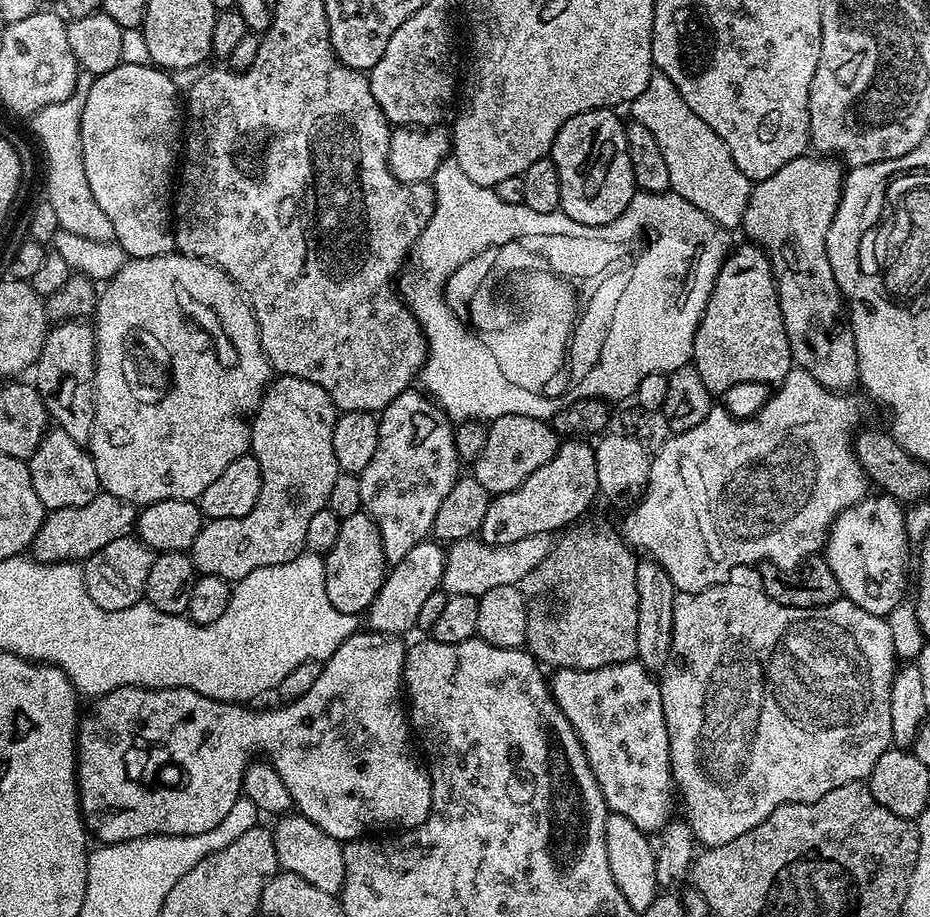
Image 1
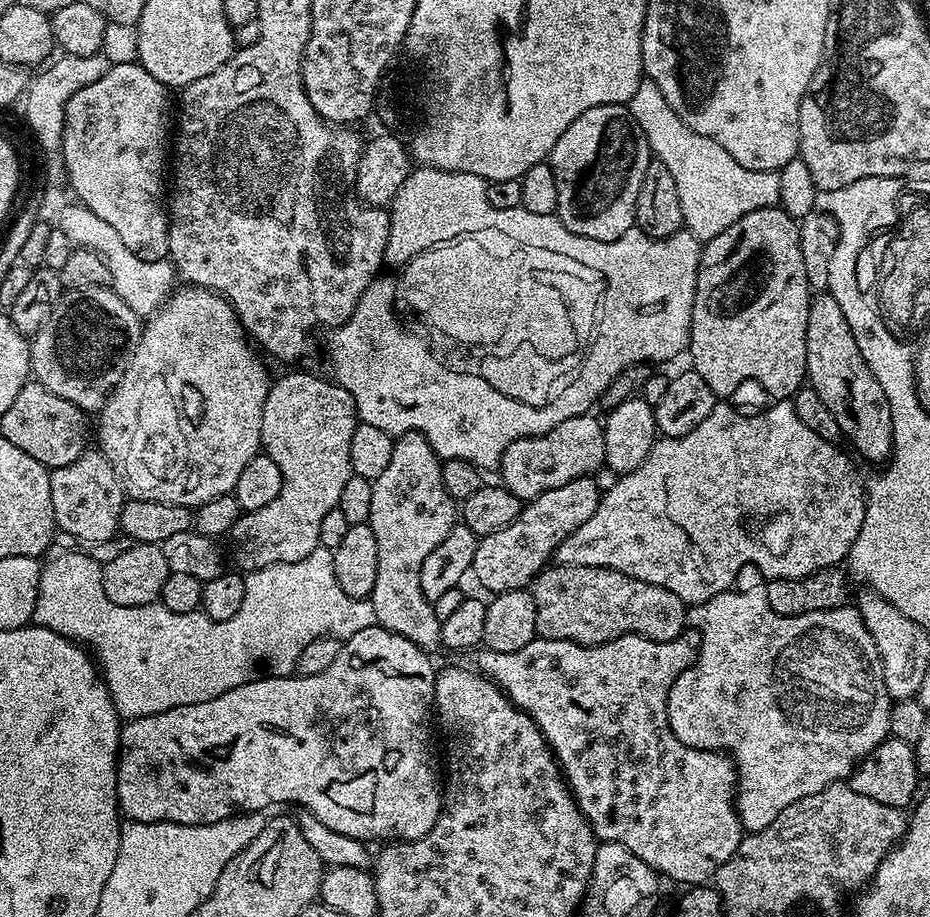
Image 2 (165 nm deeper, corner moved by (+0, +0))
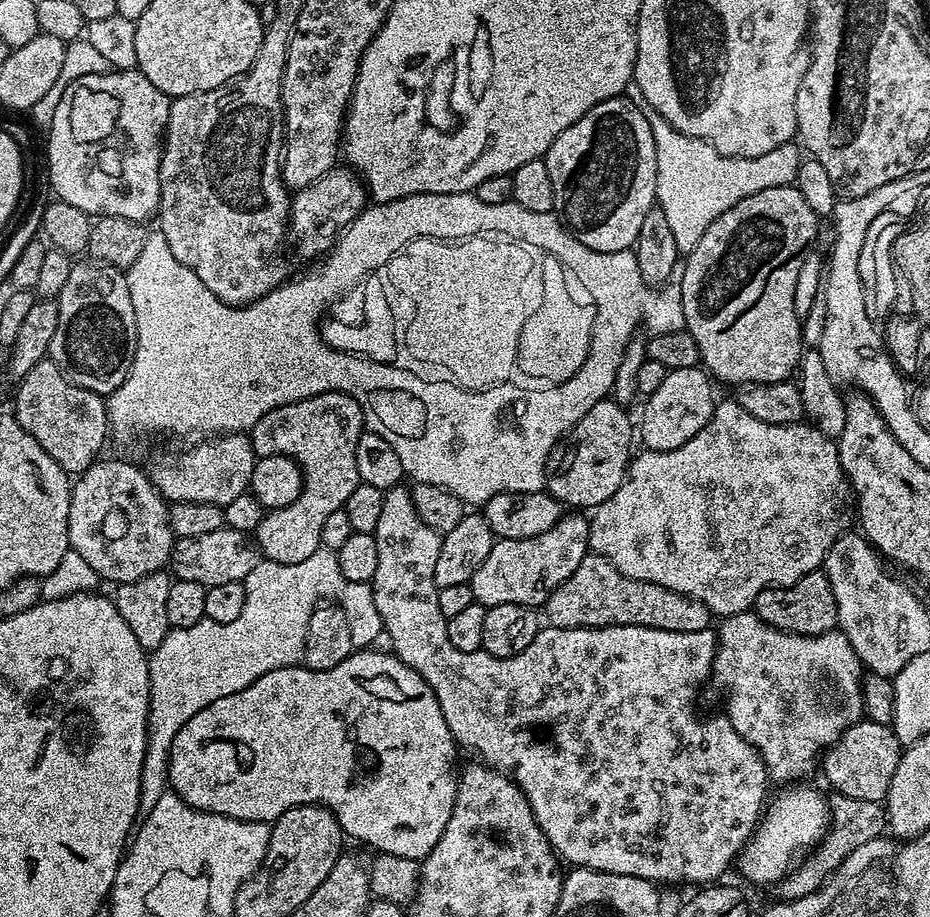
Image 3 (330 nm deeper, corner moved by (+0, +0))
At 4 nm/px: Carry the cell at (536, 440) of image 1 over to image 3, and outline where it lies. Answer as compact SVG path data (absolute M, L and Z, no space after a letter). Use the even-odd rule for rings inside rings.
M611 398L599 400L573 427L571 432L564 437L562 443L552 449L550 457L550 475L546 480L546 491L549 492L555 500L559 500L561 505L570 507L572 510L594 510L618 486L622 486L624 477L628 474L628 466L634 455L632 449L632 440L634 444L634 420L628 417L629 409L623 404L616 403Z

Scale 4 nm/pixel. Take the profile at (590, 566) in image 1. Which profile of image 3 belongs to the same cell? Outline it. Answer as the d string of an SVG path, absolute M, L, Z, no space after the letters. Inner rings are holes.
M595 554L582 558L578 570L574 570L574 574L566 578L566 582L562 582L552 591L548 601L542 605L542 612L546 620L548 615L547 623L553 628L608 628L612 624L629 624L671 632L697 632L709 627L714 620L712 611L702 602L692 600L674 590L666 590L666 586L658 586L654 582L631 580L629 576L621 574L606 558Z

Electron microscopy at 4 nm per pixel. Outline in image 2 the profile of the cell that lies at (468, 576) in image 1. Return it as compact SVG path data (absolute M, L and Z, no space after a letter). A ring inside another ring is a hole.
M777 400L769 403L769 408L765 412L760 412L757 416L743 416L740 412L735 412L734 409L728 405L728 402L718 402L710 410L710 414L706 418L702 418L702 422L698 422L698 426L694 426L694 430L690 430L690 434L685 436L678 436L675 438L660 438L657 439L656 445L650 450L650 454L646 458L646 462L642 462L642 466L638 466L638 470L627 472L625 476L619 477L606 491L601 495L598 502L598 510L590 518L586 518L586 522L582 522L582 526L578 526L578 530L574 530L574 534L570 534L570 538L566 538L556 547L556 554L554 557L555 563L565 564L566 566L594 566L595 568L609 568L615 572L621 572L624 576L629 576L635 580L642 582L650 582L654 586L662 586L666 590L670 590L670 594L678 594L678 598L682 598L685 605L691 606L694 604L701 604L710 598L714 598L720 592L727 592L733 587L732 584L736 580L736 575L743 570L747 564L756 564L758 571L764 575L768 580L793 580L794 578L802 578L814 574L820 568L834 568L841 562L847 561L848 551L850 546L854 546L854 538L858 538L858 530L862 530L862 522L864 521L864 501L866 499L866 488L862 483L860 484L860 476L852 469L852 464L839 451L841 450L837 445L826 442L826 438L818 438L818 434L814 434L814 430L810 430L798 418L798 414L794 410L794 406L788 400Z

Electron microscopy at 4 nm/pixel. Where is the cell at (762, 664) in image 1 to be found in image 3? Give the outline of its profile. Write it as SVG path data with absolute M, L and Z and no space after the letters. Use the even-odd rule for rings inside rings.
M749 610L739 612L733 616L723 617L719 621L720 628L716 632L716 657L712 663L711 679L716 680L716 684L720 688L728 691L728 709L726 715L728 721L734 726L734 730L738 730L738 734L742 738L746 738L746 742L750 742L758 750L758 754L762 758L762 762L768 771L769 781L776 786L788 786L793 782L800 782L803 776L808 776L812 771L817 771L818 761L821 759L822 753L835 742L842 733L850 726L854 726L864 716L864 690L862 687L862 665L860 657L854 654L854 646L850 646L850 642L844 637L843 632L833 630L826 634L818 634L817 636L803 636L802 634L790 634L778 630L774 626L770 626L766 622L762 622L762 618L758 618L755 611Z

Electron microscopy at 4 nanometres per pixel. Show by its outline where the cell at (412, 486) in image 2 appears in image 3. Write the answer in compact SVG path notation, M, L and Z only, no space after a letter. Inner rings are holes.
M397 486L387 489L382 502L382 514L378 517L378 526L374 533L378 546L378 570L374 570L374 578L370 581L374 594L374 606L378 606L378 614L382 614L384 632L392 639L391 651L402 663L410 666L434 690L434 698L438 698L438 706L442 710L442 718L446 718L446 726L452 732L452 738L461 749L473 752L473 757L483 763L499 768L501 772L510 773L522 794L530 802L530 810L538 822L538 826L556 851L561 861L577 868L589 868L610 874L626 874L634 878L651 880L657 885L663 884L696 884L692 886L708 886L719 881L720 876L728 867L737 863L744 843L756 831L757 824L766 807L770 781L768 771L758 754L758 750L746 738L734 730L727 715L712 716L709 720L700 720L696 713L696 695L704 683L709 683L712 674L712 663L716 657L716 632L711 627L697 632L671 632L670 630L654 630L646 626L630 626L629 624L612 624L608 628L553 628L541 627L540 632L522 650L522 654L510 658L494 658L489 652L463 652L450 646L448 637L448 620L438 606L438 589L434 582L434 565L438 562L438 550L442 539L441 533L435 532L422 518L418 518L418 510L414 510L412 493L407 487Z

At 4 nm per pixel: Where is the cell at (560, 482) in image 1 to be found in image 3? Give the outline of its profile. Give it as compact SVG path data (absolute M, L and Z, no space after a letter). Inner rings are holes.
M564 514L557 524L550 526L550 530L534 534L534 538L497 539L490 554L486 554L486 562L482 562L482 566L478 566L472 575L473 601L486 609L507 604L539 609L548 601L552 591L566 582L574 570L578 570L582 558L590 554L589 523L587 515Z

